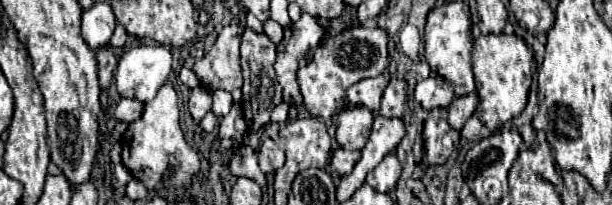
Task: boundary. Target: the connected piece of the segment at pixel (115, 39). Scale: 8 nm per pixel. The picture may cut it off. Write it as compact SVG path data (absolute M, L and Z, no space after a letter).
M116 23L114 35L112 35L112 39L110 39L110 45L112 45L112 47L124 47L126 41L128 41L128 33L126 33L124 25L122 25L122 23Z

